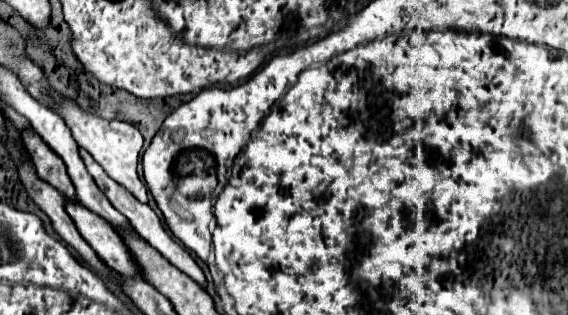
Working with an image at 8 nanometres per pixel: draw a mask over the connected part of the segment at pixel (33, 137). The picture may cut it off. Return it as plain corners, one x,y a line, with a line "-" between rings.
27,130
25,134
21,134
23,138
23,146
31,156
31,162
35,164
35,170
39,174
41,180
53,184
65,198
75,200
75,192
73,192
73,184
65,172
65,164
63,160
41,140
41,136
37,132

